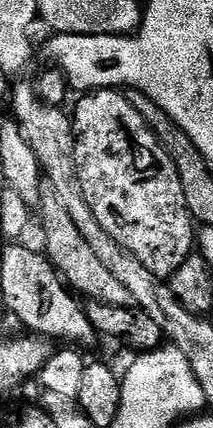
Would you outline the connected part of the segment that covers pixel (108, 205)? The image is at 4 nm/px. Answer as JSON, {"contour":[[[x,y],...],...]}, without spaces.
{"contour":[[[96,89],[84,92],[80,97],[83,98],[75,105],[73,124],[75,127],[75,150],[77,151],[77,179],[81,179],[81,191],[85,191],[85,200],[89,202],[89,207],[93,207],[93,215],[97,215],[97,223],[101,223],[101,227],[105,227],[105,231],[117,241],[122,249],[131,253],[153,275],[169,279],[175,274],[177,267],[181,267],[181,263],[185,263],[185,259],[190,257],[196,248],[195,237],[197,241],[197,225],[192,221],[191,212],[185,203],[185,191],[181,191],[181,179],[177,167],[171,156],[165,151],[165,147],[155,137],[155,132],[147,126],[145,119],[141,119],[141,115],[137,115],[137,107],[133,107],[133,103],[129,103],[126,92],[117,89]]]}

